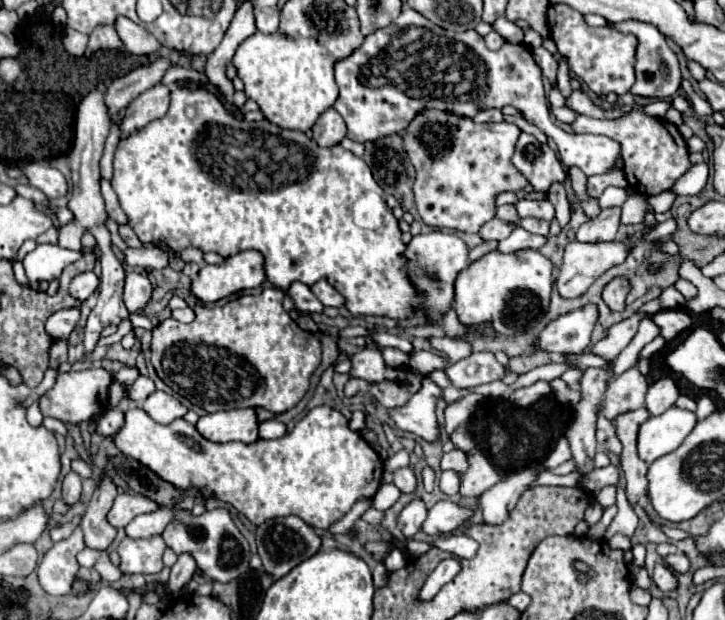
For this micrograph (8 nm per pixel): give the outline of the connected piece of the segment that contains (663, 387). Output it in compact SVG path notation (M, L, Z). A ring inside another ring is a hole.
M662 378L662 380L654 382L648 388L648 394L646 394L646 410L650 412L650 416L660 416L668 408L674 406L676 398L678 398L676 384L670 378Z

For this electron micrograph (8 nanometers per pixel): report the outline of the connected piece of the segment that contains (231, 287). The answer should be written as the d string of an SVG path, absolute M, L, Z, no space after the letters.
M244 250L220 264L210 264L192 280L192 292L202 302L216 302L240 290L258 288L266 282L264 256L258 250Z

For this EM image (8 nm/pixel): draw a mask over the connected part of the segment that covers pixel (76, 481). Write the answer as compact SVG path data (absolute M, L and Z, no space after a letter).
M70 472L64 478L64 484L62 484L62 500L68 506L74 506L80 500L80 492L82 492L82 480L80 480L80 476L76 472Z

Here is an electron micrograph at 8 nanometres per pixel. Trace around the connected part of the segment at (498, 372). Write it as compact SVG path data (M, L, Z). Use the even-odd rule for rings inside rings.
M476 352L470 358L450 364L446 370L454 388L474 388L506 376L506 366L498 364L492 352Z

